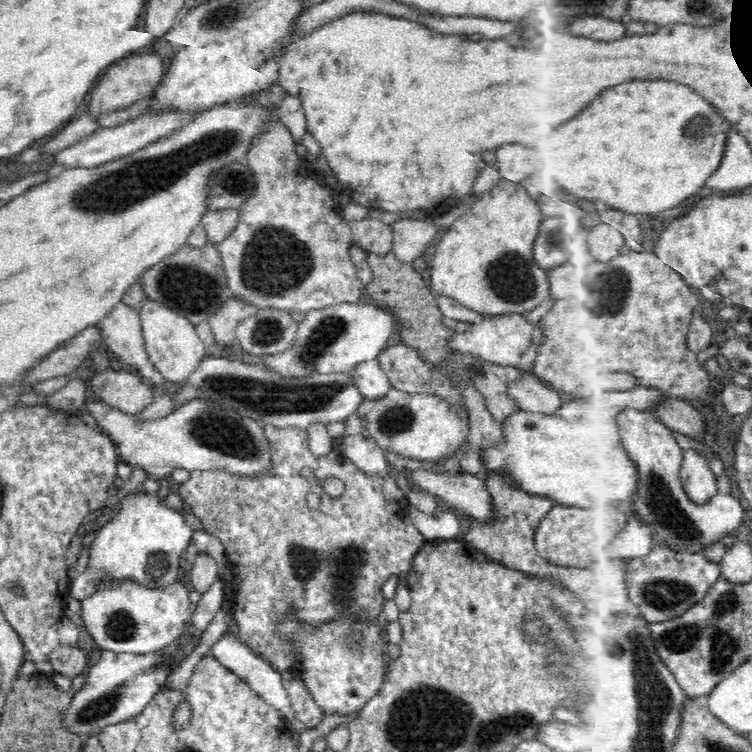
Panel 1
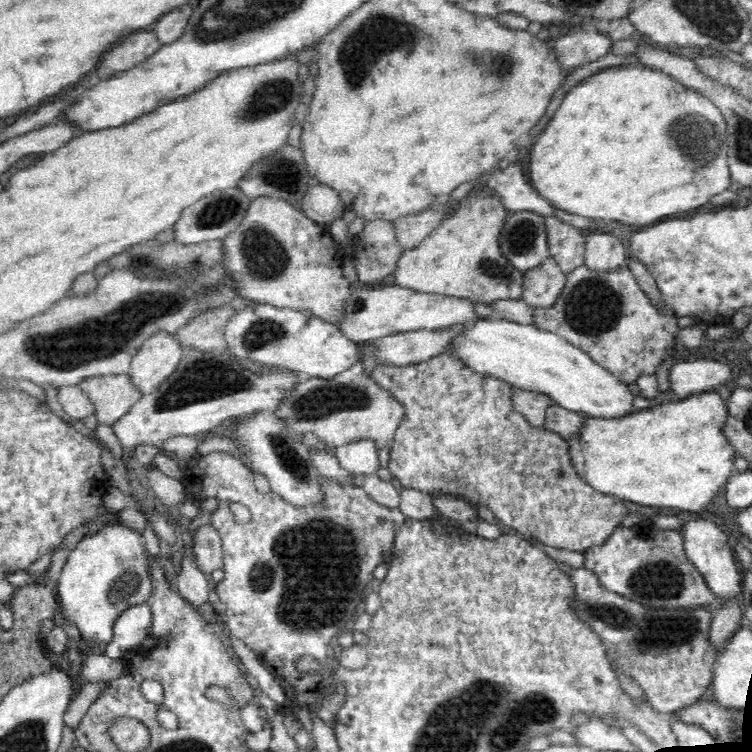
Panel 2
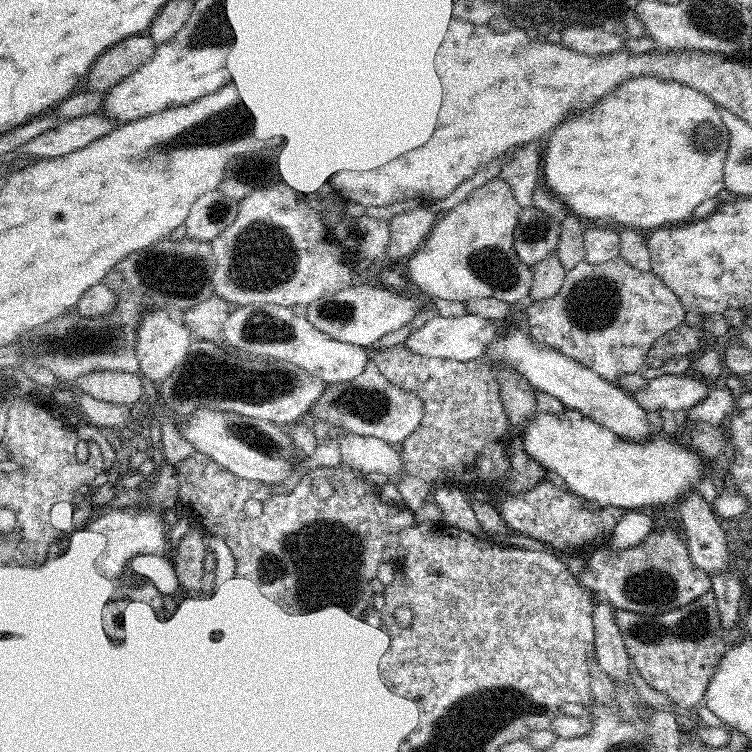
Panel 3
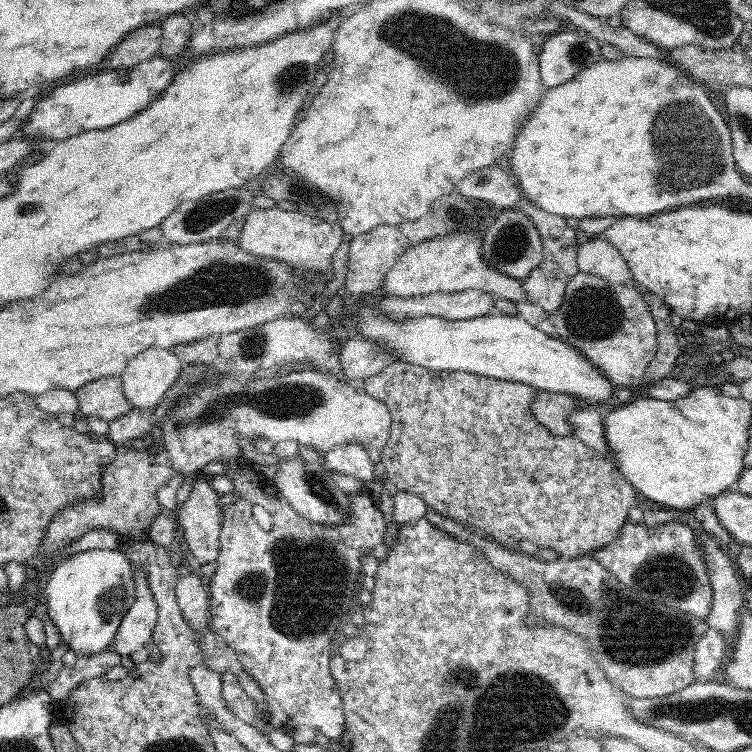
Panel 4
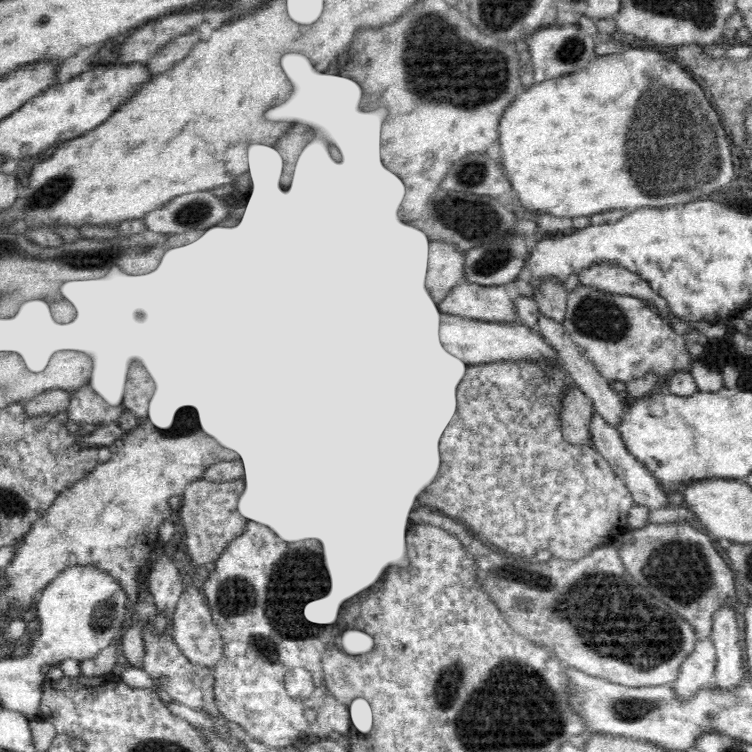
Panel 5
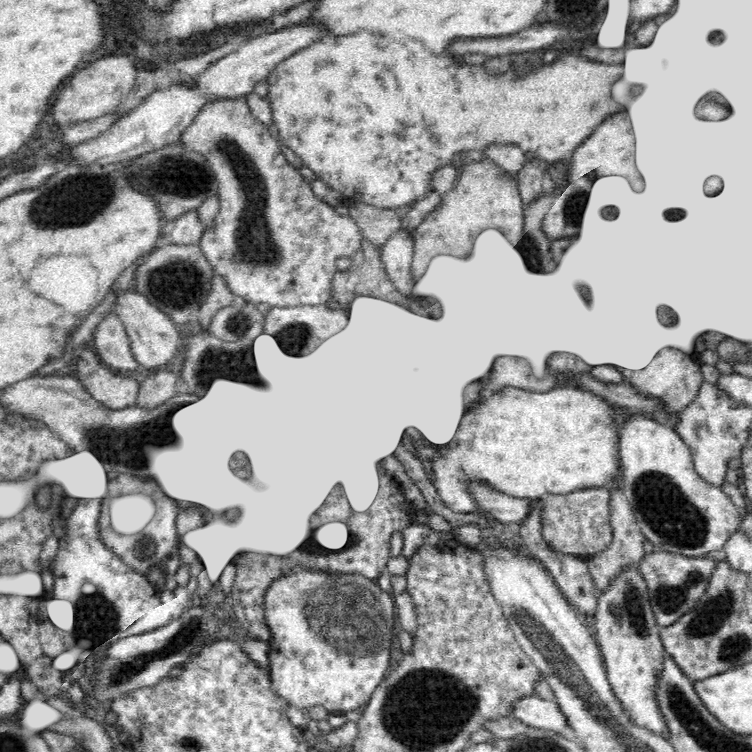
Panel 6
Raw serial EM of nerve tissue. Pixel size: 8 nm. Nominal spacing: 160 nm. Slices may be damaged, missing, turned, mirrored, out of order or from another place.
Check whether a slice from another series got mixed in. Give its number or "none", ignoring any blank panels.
none

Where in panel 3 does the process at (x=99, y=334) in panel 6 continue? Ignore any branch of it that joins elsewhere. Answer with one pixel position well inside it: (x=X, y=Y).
(x=101, y=301)

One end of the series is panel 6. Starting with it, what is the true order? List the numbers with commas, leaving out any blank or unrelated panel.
6, 1, 3, 2, 4, 5

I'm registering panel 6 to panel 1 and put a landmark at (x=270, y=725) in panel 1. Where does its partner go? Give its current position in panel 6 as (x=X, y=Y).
(x=270, y=704)

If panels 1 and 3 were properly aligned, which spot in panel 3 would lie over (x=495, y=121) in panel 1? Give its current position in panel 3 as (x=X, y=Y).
(x=506, y=119)

